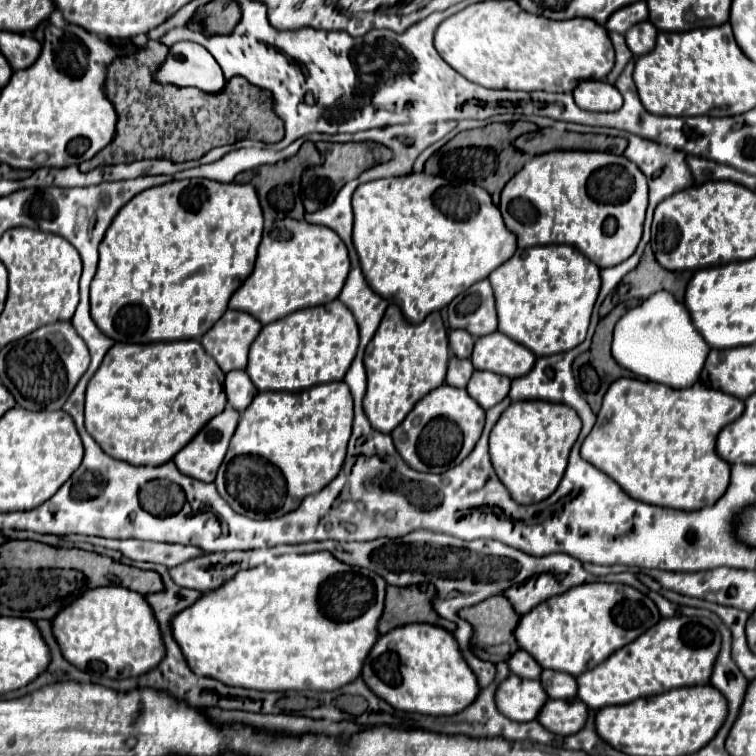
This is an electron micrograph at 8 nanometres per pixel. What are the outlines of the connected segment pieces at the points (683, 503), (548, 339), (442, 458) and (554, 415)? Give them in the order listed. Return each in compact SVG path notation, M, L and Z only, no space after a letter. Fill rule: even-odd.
M623 377L617 379L605 393L601 411L597 413L597 423L581 445L581 457L609 475L629 497L637 501L679 511L697 511L715 503L729 487L729 463L717 455L715 439L725 425L743 413L743 409L745 405L741 399L717 389L707 389L701 383L675 391L657 383Z
M543 245L543 247L529 247L517 249L515 255L497 267L489 275L495 301L497 301L497 317L499 317L499 331L511 337L513 341L521 343L523 347L531 349L537 357L557 355L569 351L583 343L589 327L589 317L599 295L601 279L599 267L591 263L583 253L579 253L571 245Z
M441 385L427 393L391 433L403 461L425 473L445 473L463 449L463 459L473 451L485 425L485 411L467 395L465 389Z
M517 401L507 407L491 431L489 455L497 477L519 505L539 503L557 489L579 431L579 415L563 403Z

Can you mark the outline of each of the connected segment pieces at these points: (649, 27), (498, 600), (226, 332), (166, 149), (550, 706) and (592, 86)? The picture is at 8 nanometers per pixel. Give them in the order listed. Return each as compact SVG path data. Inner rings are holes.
M643 21L643 23L637 23L635 27L631 27L631 31L627 31L625 39L627 39L627 45L633 51L633 55L639 57L639 55L653 51L657 33L659 31L651 21Z
M493 595L491 599L485 599L483 603L477 603L473 607L465 607L459 611L459 617L469 621L473 627L473 637L471 637L471 651L473 655L477 655L483 661L491 661L491 663L499 663L499 661L507 661L511 653L515 653L519 649L515 637L513 637L513 629L517 627L519 615L513 611L511 603L507 597L503 595Z
M229 309L213 327L201 337L203 349L215 359L223 373L245 371L251 343L261 331L261 323L243 311Z
M147 41L143 45L135 45L133 53L119 55L119 59L107 67L103 91L117 111L117 133L113 141L99 151L99 155L79 165L81 171L141 159L169 159L173 163L201 159L207 151L241 141L249 133L253 133L253 139L263 143L279 143L283 139L283 121L273 111L271 93L251 85L245 77L229 79L221 93L153 83L151 73L167 57L167 51L169 49L159 41Z
M577 697L573 699L549 699L539 715L537 721L547 727L547 731L557 733L557 735L573 735L577 733L587 719L587 705L579 701Z
M583 81L573 91L573 97L587 111L617 111L623 105L621 93L605 81Z

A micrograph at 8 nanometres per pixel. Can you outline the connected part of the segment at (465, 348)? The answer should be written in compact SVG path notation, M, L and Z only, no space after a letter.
M453 329L449 333L449 347L451 347L451 353L459 359L469 359L471 357L471 351L473 351L473 343L475 339L463 331L463 329Z

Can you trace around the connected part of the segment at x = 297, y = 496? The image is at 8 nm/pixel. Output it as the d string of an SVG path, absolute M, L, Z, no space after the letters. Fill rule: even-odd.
M345 381L299 393L259 393L243 411L215 485L233 511L251 519L273 519L329 485L341 471L353 425L353 397Z

